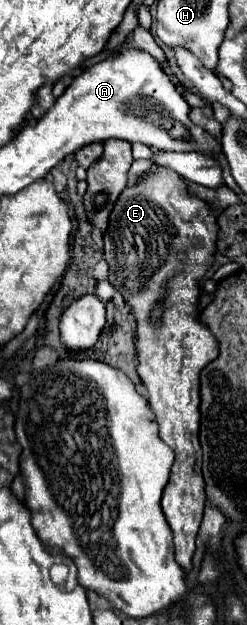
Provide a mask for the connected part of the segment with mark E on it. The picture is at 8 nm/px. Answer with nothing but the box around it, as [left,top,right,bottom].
[105,168,219,574]

